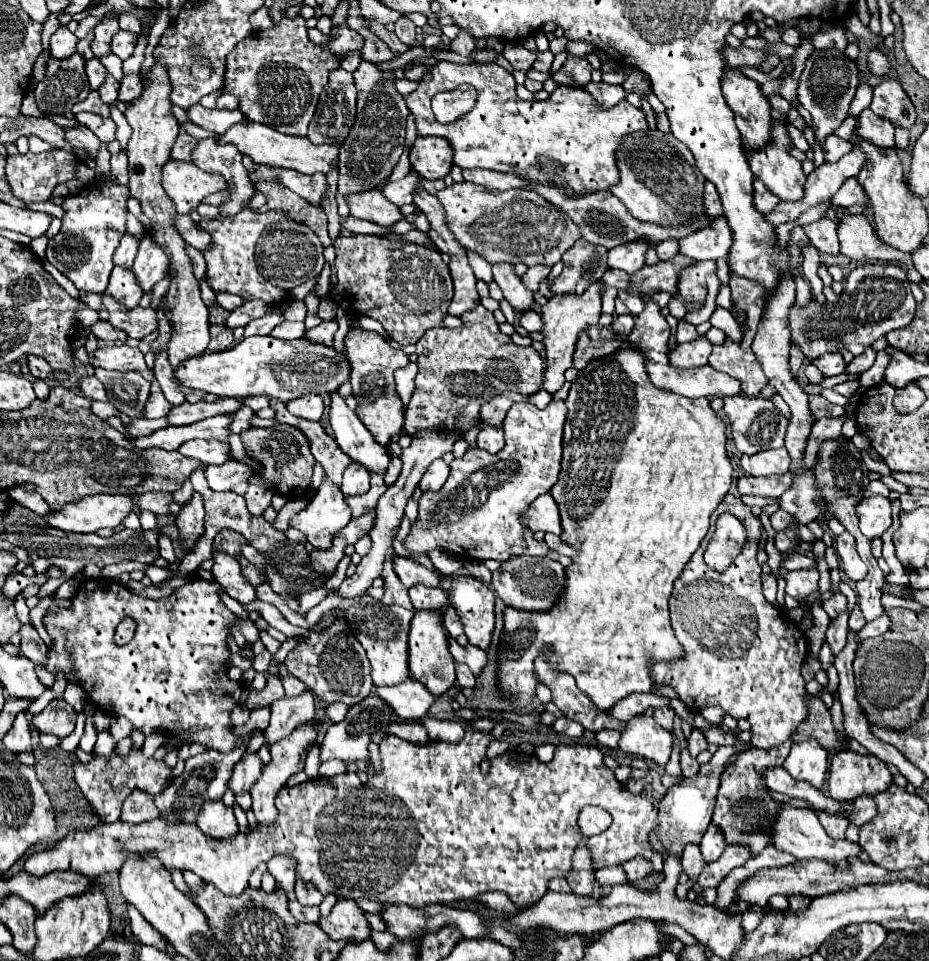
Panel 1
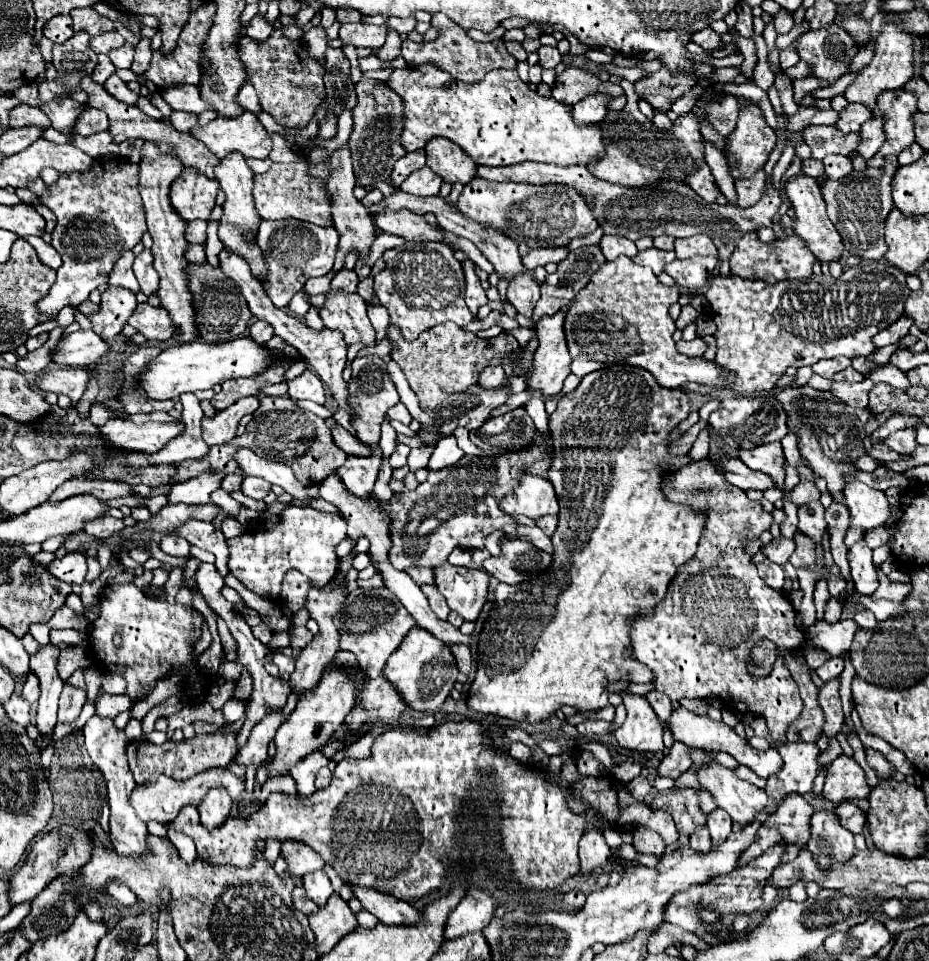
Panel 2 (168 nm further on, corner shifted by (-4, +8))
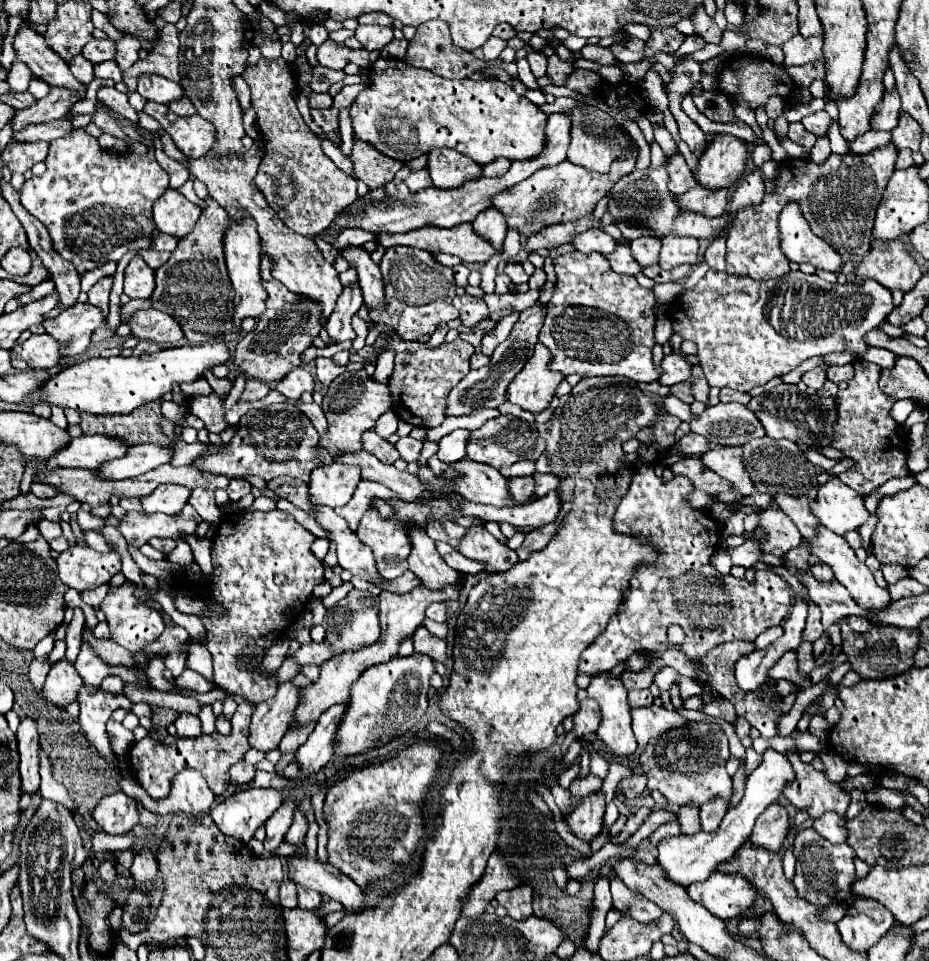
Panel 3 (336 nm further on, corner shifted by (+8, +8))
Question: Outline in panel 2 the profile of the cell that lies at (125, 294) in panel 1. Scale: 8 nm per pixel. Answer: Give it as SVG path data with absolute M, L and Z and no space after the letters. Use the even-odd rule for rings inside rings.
M108 286L106 292L102 292L102 302L100 302L100 312L90 316L94 332L110 340L116 334L122 332L124 324L128 322L130 314L136 310L136 294L132 290L122 290L118 286Z

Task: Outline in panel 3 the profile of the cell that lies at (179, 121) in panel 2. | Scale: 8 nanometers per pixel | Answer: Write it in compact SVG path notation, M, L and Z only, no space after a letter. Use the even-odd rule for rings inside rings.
M180 98L180 102L178 100L174 100L174 102L170 102L168 104L168 108L172 110L172 112L176 112L178 116L190 116L190 114L196 114L196 110L194 110L194 104L188 100L188 98Z

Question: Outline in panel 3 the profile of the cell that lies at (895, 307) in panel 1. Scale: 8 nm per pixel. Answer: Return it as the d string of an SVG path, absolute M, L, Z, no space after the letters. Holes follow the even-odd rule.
M708 270L694 288L672 302L668 316L672 318L672 330L696 344L696 354L710 386L750 392L776 376L788 374L808 358L844 350L854 350L856 354L864 352L868 348L864 344L864 334L878 328L892 310L890 290L874 280L866 280L864 286L854 282L830 284L816 274L806 276L792 272L790 278L784 274L782 278L758 282L746 276L728 276L724 272Z

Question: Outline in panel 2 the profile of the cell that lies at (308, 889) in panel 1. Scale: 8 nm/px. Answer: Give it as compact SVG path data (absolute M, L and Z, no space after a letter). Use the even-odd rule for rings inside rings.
M316 870L316 872L304 874L302 882L304 882L308 898L314 900L318 906L324 906L328 902L328 898L332 896L332 892L334 892L324 870Z

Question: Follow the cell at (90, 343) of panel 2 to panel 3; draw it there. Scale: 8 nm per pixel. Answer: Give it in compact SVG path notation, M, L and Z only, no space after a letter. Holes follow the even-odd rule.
M40 334L40 336L30 336L26 342L16 344L10 350L12 356L12 366L16 370L28 370L28 368L54 368L60 364L60 344L48 336L48 334Z

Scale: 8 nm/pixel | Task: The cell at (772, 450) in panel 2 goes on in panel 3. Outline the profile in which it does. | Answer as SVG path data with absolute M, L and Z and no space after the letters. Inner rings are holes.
M726 446L710 450L702 456L702 464L708 470L714 470L720 478L728 480L732 490L738 490L744 496L756 492L754 482L750 480L748 472L742 466L742 448L740 446Z

